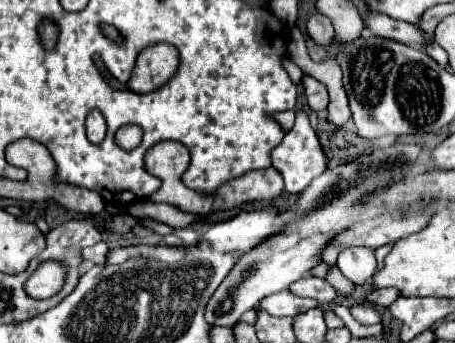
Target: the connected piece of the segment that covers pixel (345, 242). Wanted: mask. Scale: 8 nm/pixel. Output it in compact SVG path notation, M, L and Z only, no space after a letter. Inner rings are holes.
M428 209L424 213L416 213L412 217L406 215L402 219L394 219L388 213L382 213L378 217L352 223L344 233L340 233L340 237L334 237L324 247L324 253L320 253L320 259L322 259L322 263L332 265L332 263L336 263L338 253L346 247L364 245L364 247L376 249L380 245L394 243L402 237L408 237L408 235L412 235L412 233L416 233L428 225L430 211L432 209Z

